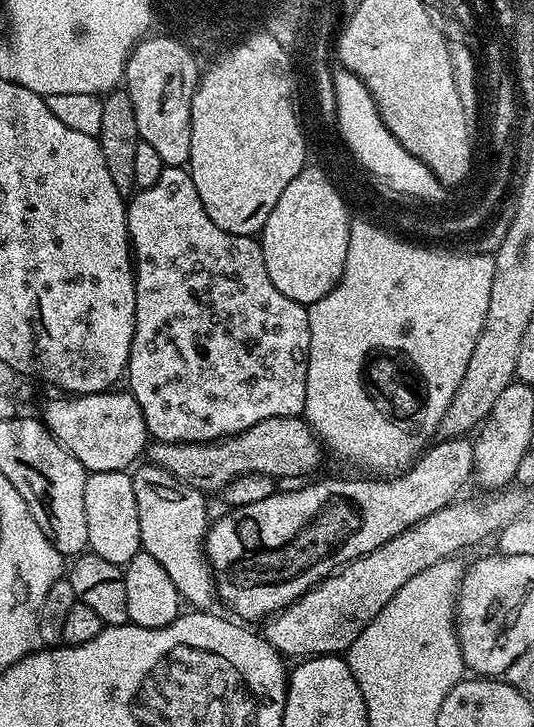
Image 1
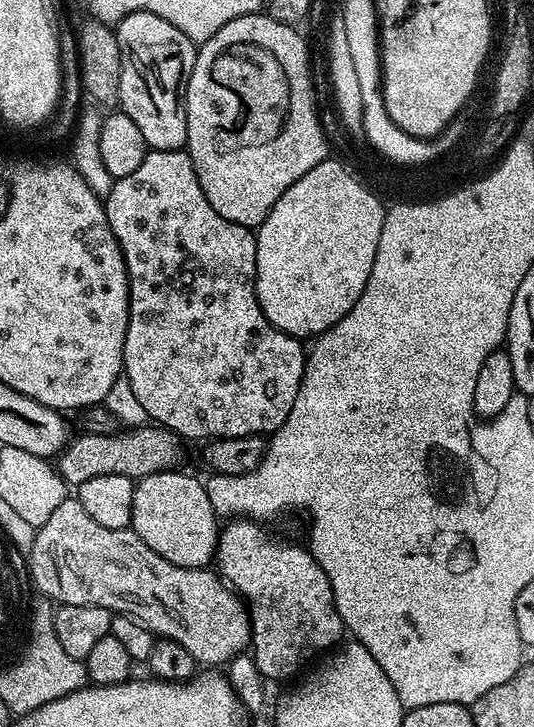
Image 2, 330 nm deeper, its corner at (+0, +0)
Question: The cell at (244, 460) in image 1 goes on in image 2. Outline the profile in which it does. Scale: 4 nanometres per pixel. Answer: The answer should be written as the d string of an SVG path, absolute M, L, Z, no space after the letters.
M159 426L129 427L127 430L114 431L108 436L93 432L80 434L77 440L75 437L60 453L58 471L68 486L79 486L102 474L129 476L135 482L143 476L179 469L180 444L182 445L181 437L168 428Z

